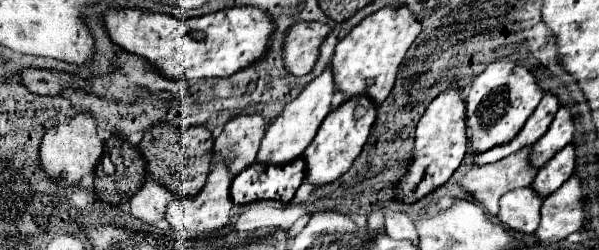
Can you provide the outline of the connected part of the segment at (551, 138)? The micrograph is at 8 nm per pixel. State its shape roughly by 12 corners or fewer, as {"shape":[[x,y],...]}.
{"shape":[[562,106],[548,132],[532,146],[540,168],[574,138],[574,118]]}

